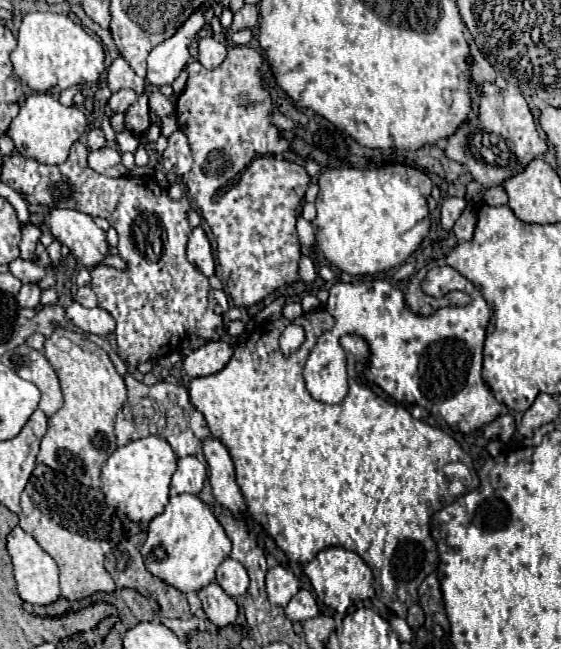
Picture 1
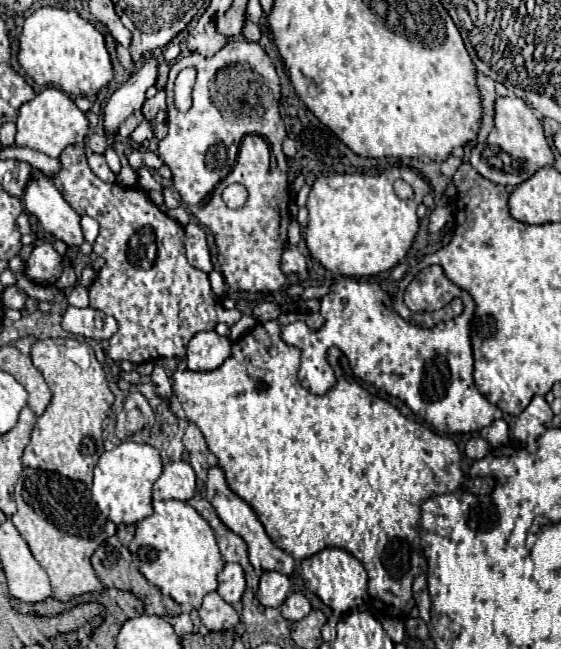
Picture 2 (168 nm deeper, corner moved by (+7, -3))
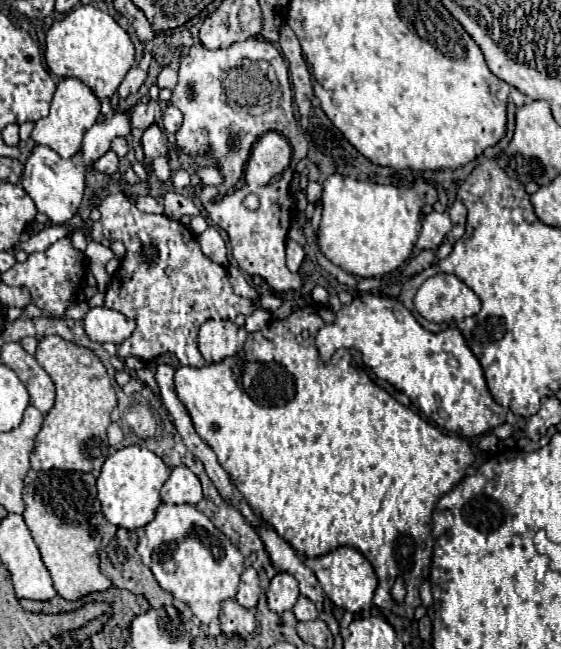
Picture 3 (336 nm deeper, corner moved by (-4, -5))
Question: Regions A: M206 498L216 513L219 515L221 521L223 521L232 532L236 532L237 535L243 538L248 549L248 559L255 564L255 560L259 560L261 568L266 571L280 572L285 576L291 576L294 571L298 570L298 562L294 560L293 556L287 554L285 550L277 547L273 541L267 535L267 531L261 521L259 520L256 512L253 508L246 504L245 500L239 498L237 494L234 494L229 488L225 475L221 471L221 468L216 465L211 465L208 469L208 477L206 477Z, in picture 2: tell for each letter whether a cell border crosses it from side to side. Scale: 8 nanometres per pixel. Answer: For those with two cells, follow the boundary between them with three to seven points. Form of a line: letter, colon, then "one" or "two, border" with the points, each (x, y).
A: one

